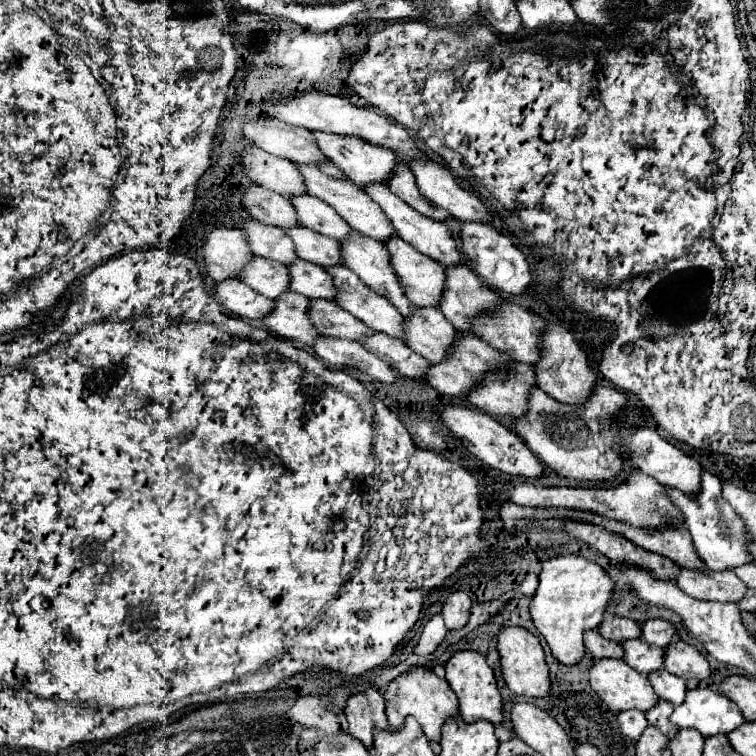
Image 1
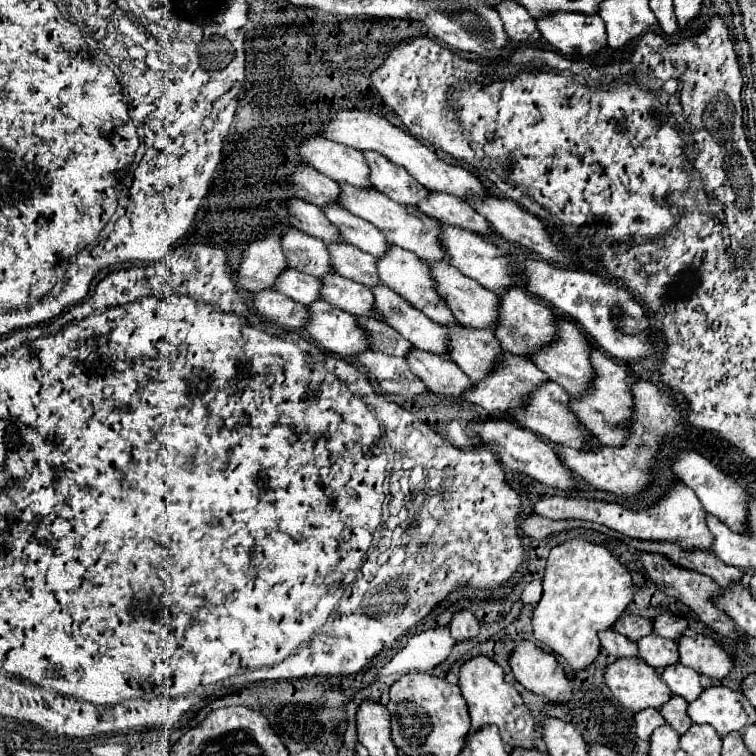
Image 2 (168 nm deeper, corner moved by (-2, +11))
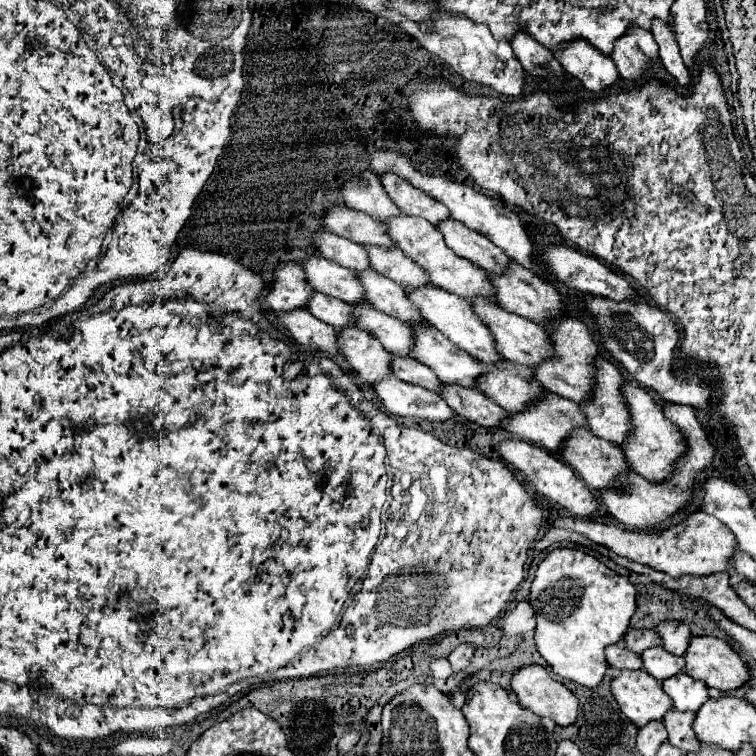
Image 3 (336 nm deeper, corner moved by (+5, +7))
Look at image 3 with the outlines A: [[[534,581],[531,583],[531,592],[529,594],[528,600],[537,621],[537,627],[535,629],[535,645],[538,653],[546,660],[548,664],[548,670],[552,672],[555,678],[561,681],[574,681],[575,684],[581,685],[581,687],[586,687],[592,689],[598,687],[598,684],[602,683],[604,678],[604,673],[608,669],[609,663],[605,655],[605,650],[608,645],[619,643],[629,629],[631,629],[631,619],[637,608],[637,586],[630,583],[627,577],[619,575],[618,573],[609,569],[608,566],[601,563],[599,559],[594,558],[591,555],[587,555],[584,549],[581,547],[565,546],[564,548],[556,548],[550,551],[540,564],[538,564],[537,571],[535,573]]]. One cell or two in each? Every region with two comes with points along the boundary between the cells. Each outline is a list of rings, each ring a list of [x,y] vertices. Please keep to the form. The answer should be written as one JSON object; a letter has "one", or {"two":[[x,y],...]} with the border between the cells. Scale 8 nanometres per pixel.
{"A":"one"}

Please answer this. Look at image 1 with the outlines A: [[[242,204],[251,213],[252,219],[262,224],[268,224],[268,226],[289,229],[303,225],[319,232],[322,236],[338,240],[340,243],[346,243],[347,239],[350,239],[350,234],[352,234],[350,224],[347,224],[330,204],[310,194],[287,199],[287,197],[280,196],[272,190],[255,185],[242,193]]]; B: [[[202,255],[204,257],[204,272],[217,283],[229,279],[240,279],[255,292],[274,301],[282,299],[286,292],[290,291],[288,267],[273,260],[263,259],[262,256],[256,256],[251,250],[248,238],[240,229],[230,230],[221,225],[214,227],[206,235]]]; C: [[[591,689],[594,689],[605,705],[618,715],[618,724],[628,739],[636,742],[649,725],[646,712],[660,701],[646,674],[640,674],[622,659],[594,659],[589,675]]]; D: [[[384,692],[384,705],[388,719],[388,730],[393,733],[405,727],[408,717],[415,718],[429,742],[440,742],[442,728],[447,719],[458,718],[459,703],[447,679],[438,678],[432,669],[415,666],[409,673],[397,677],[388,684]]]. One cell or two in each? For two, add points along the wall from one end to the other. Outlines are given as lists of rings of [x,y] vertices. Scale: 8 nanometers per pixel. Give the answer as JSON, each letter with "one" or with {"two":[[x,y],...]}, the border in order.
{"A":{"two":[[290,199],[295,212],[300,224]]},"B":{"two":[[255,255],[239,272],[240,278]]},"C":{"two":[[645,713],[631,708],[617,714]]},"D":"one"}

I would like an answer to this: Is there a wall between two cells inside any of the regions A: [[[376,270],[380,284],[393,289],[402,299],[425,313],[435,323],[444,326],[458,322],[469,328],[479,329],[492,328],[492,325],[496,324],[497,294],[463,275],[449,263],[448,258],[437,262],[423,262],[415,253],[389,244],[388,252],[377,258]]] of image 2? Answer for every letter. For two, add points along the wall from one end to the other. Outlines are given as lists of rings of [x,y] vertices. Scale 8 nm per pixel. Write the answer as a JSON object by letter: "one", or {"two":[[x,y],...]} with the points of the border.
{"A":{"two":[[426,262],[425,264],[435,291],[456,321]]}}

